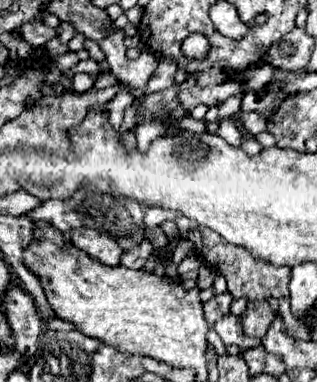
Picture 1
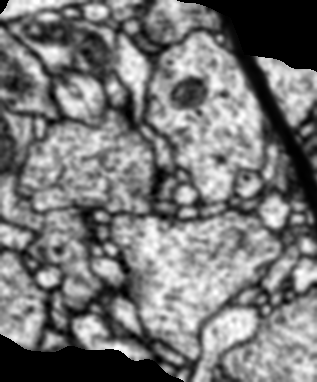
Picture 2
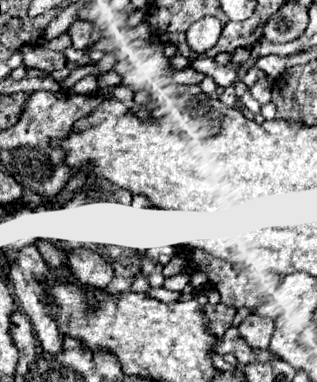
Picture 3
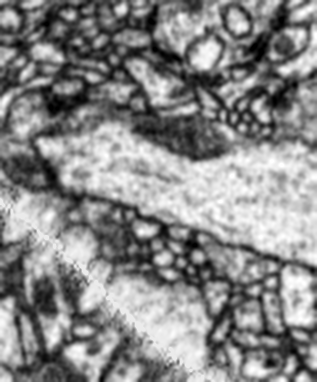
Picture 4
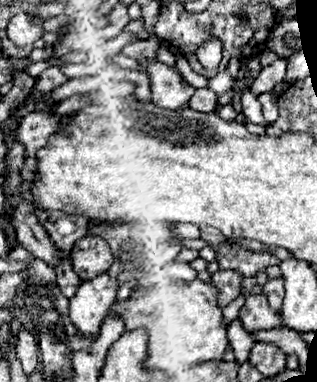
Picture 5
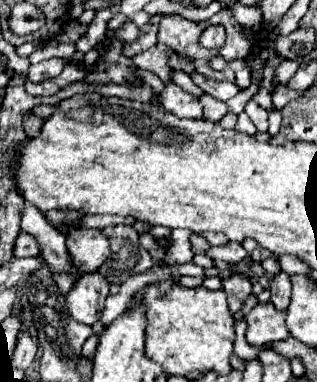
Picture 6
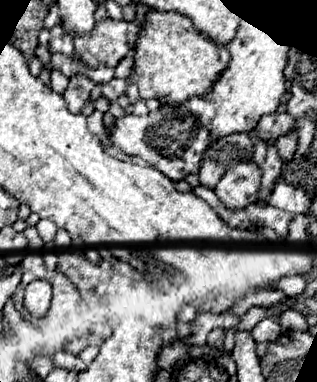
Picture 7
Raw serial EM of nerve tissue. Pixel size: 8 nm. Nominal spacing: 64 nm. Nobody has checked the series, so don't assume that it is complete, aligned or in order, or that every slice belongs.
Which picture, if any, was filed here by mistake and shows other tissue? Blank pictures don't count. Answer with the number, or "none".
2

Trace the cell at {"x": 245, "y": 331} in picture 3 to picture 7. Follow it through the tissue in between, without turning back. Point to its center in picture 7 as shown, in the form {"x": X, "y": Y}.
{"x": 109, "y": 40}

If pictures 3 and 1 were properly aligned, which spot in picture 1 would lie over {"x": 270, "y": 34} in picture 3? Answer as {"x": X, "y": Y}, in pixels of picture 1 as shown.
{"x": 274, "y": 57}

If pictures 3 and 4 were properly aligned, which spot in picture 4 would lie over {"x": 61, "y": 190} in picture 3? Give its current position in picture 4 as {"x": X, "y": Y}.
{"x": 52, "y": 195}

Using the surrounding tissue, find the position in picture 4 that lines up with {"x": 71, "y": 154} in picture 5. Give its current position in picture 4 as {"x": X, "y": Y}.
{"x": 61, "y": 142}

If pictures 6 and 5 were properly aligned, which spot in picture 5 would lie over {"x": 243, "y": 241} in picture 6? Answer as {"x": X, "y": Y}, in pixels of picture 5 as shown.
{"x": 240, "y": 232}

